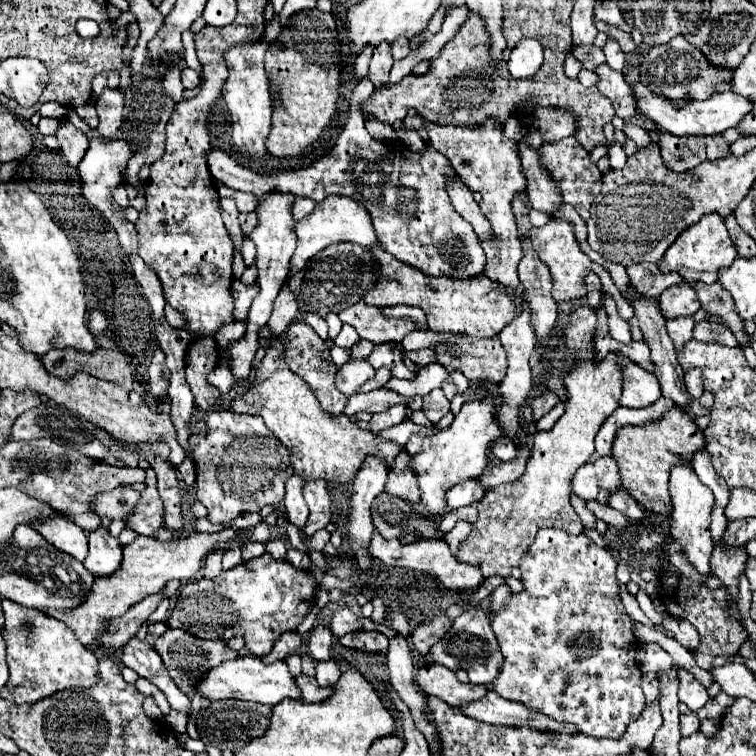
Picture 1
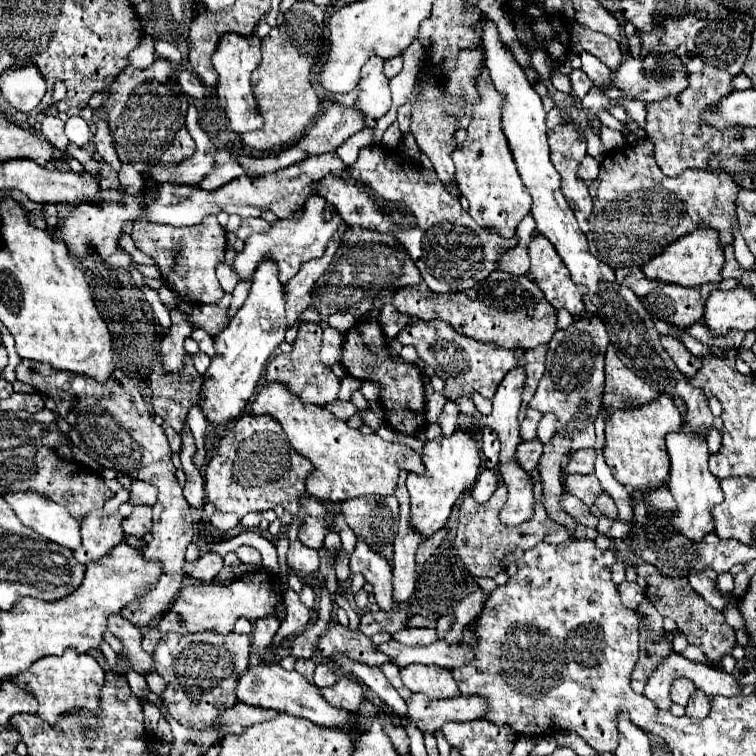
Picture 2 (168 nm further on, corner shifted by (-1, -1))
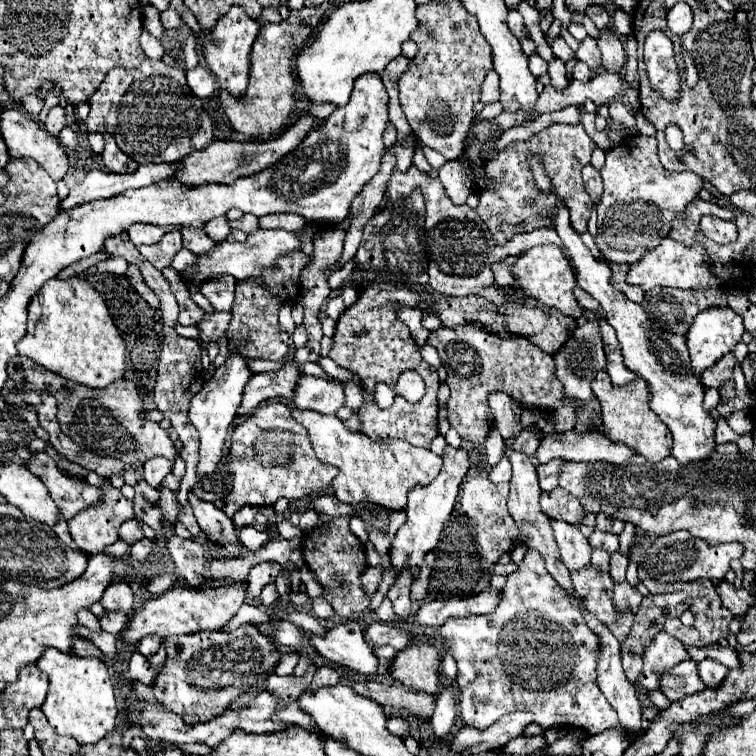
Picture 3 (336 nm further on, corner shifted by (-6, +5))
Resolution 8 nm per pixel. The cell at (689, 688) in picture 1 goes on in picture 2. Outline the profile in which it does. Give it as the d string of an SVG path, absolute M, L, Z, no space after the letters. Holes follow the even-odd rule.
M677 678L671 686L671 700L675 704L681 704L681 706L687 706L687 700L691 698L691 694L697 690L697 686L687 680L687 678Z

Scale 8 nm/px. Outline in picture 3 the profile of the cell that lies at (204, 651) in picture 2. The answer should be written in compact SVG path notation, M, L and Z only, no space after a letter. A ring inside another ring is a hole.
M242 624L238 630L226 634L226 632L194 632L186 636L170 636L166 642L166 662L160 674L154 682L154 696L160 704L176 712L186 726L194 726L200 722L212 720L212 716L220 716L220 712L226 712L242 694L246 694L258 678L264 678L270 674L270 670L280 662L278 648L252 624Z

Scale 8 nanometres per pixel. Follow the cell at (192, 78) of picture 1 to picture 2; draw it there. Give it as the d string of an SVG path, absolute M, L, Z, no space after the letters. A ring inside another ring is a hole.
M183 68L183 70L179 72L177 82L179 82L181 90L183 90L185 94L189 94L191 98L203 98L203 96L207 94L207 88L201 84L201 80L195 76L195 72L189 70L189 68Z

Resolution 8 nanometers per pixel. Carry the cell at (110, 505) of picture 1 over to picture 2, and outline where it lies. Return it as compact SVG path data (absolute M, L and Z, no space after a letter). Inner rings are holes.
M135 480L133 486L131 486L131 494L129 494L129 504L131 506L139 506L139 504L153 504L157 500L157 488L147 484L147 482L141 482L141 480Z

